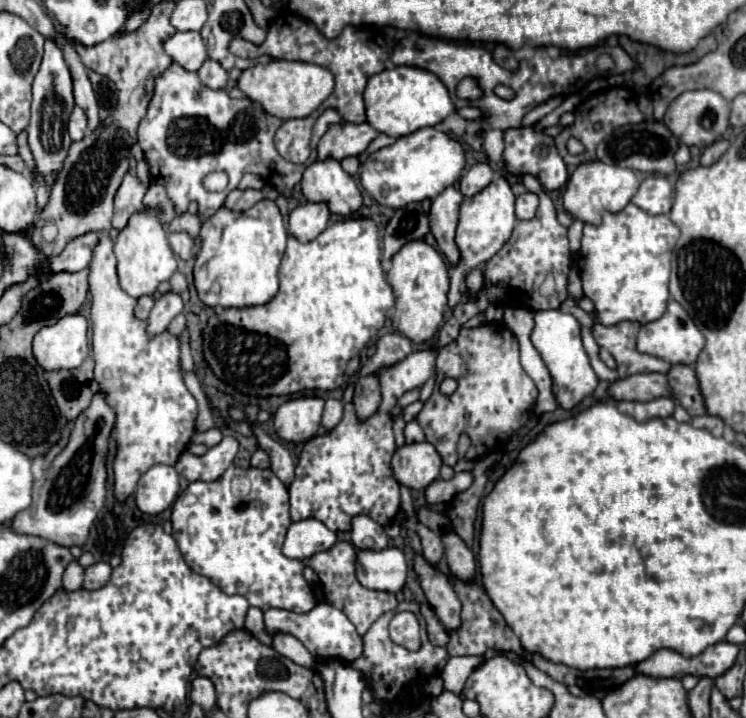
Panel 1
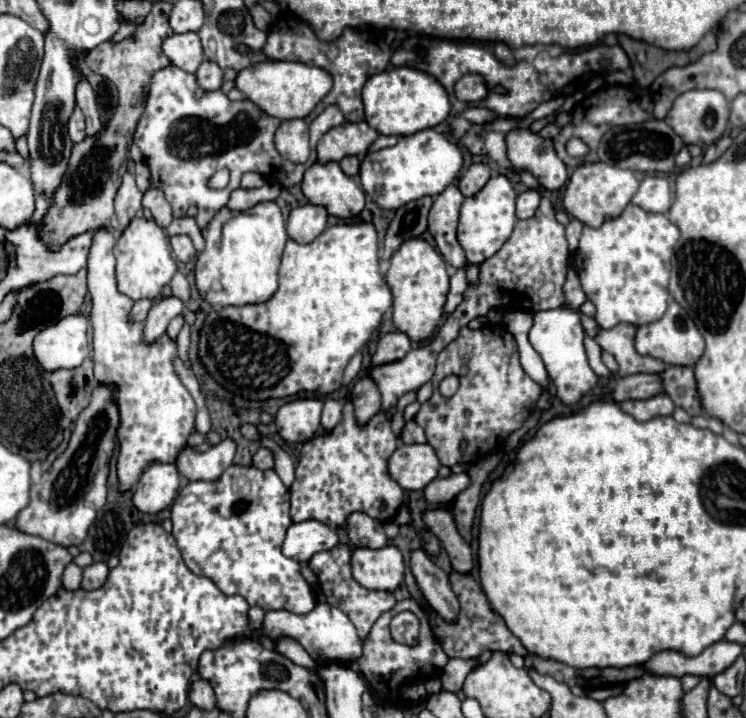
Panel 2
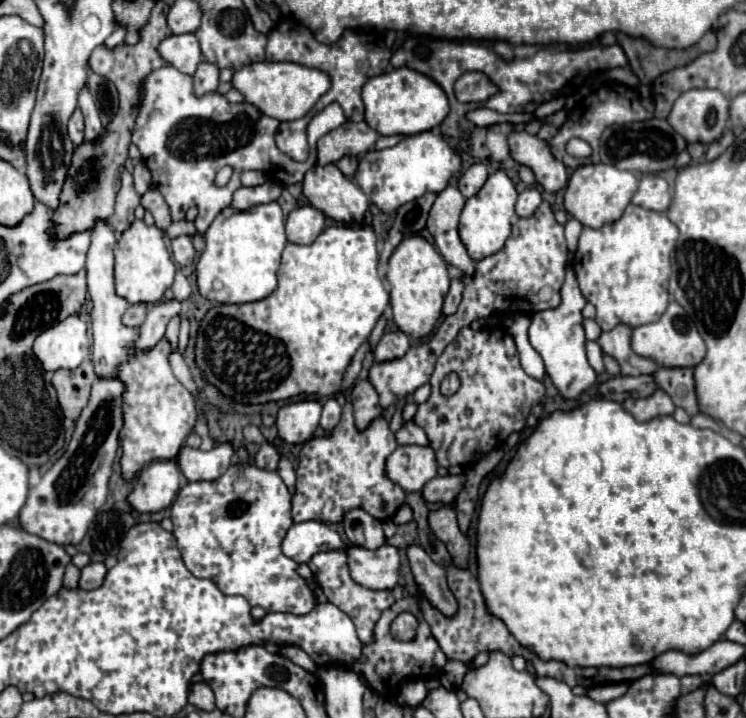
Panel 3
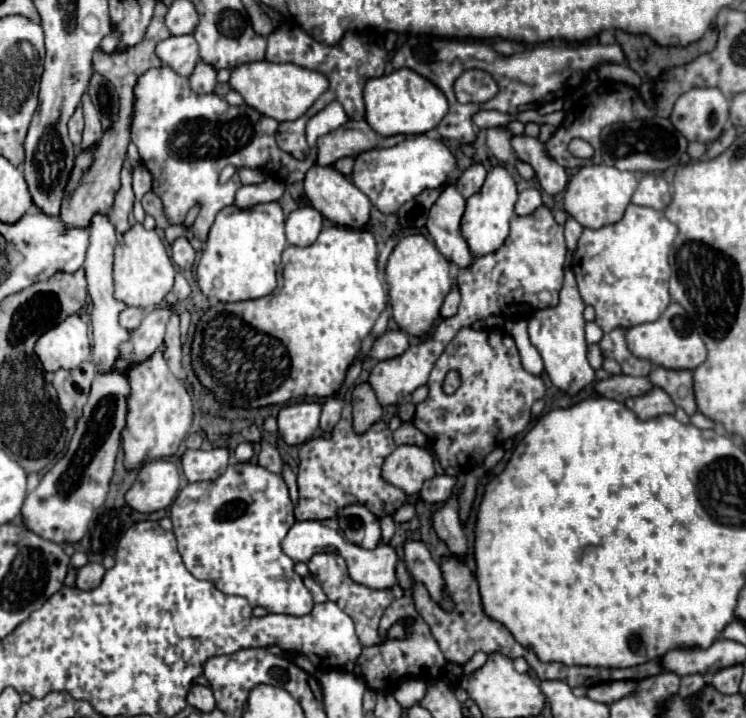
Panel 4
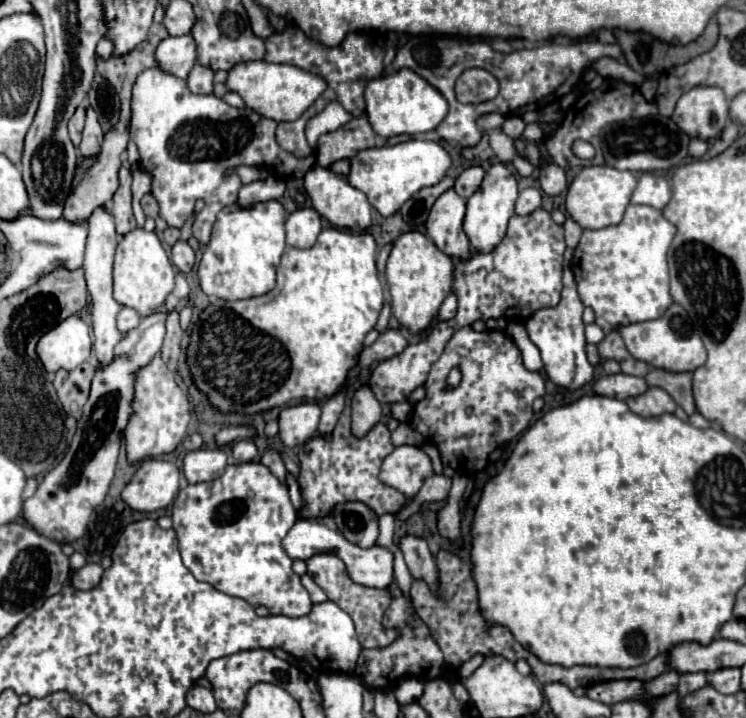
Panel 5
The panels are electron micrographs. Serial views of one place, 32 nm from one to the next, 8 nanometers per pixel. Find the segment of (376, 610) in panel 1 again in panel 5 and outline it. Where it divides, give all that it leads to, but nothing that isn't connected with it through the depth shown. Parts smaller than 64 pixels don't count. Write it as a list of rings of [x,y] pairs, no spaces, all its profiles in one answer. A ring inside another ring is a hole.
[[[328,552],[314,554],[306,562],[306,566],[308,566],[308,574],[314,578],[314,582],[326,592],[328,600],[336,602],[344,612],[350,614],[350,618],[356,624],[356,634],[360,638],[362,648],[384,648],[384,646],[392,644],[392,640],[396,640],[392,630],[382,628],[382,616],[392,602],[392,594],[388,590],[374,590],[374,588],[366,588],[366,586],[352,582],[346,572],[344,562],[336,554],[328,554]]]

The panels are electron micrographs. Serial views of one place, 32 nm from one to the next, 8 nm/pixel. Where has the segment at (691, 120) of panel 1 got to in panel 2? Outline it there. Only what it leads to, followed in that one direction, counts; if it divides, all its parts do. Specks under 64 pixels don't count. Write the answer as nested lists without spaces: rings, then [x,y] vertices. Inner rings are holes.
[[[688,90],[674,100],[674,104],[664,120],[684,140],[684,144],[708,146],[708,144],[714,144],[726,132],[728,114],[730,114],[730,102],[722,96],[722,92],[718,92],[718,90]]]

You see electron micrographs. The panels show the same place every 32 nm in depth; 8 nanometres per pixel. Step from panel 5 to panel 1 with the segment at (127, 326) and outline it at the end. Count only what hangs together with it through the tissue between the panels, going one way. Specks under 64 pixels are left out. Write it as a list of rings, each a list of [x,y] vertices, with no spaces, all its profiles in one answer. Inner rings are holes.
[[[142,296],[142,298],[138,298],[136,316],[138,316],[138,318],[148,318],[152,306],[154,306],[154,296]],[[142,314],[144,314],[144,316],[142,316]]]

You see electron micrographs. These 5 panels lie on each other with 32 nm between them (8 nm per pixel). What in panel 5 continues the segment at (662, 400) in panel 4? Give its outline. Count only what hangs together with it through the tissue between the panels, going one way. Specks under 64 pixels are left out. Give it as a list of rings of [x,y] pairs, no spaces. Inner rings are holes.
[[[648,388],[648,392],[636,396],[636,398],[628,398],[626,400],[628,408],[642,416],[642,418],[652,418],[652,416],[660,416],[664,412],[674,412],[676,410],[676,402],[670,398],[670,394],[662,388]]]

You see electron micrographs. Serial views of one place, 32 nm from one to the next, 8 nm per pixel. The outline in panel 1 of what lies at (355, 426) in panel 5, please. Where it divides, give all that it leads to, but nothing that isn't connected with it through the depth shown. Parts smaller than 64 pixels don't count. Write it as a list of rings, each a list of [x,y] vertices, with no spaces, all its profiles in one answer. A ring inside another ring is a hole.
[[[376,374],[358,378],[356,392],[354,392],[354,406],[360,420],[370,418],[378,406],[380,406],[380,382],[376,380]]]

